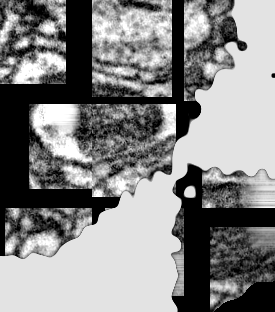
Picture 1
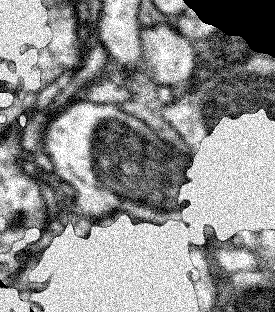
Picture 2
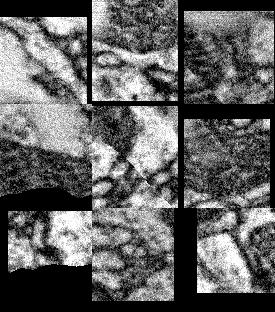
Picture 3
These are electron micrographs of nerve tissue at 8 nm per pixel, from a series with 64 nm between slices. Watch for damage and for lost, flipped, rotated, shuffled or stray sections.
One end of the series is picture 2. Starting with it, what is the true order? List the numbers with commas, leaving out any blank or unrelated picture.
2, 1, 3

